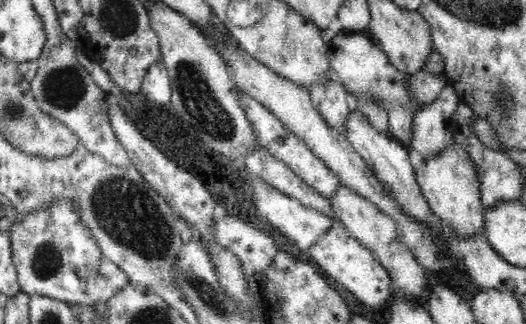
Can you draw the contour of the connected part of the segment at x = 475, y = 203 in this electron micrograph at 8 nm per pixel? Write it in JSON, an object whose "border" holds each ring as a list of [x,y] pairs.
{"border":[[[448,145],[440,154],[425,158],[424,165],[415,171],[415,177],[430,209],[445,225],[461,235],[473,235],[484,227],[485,210],[481,204],[478,171],[464,147]]]}

